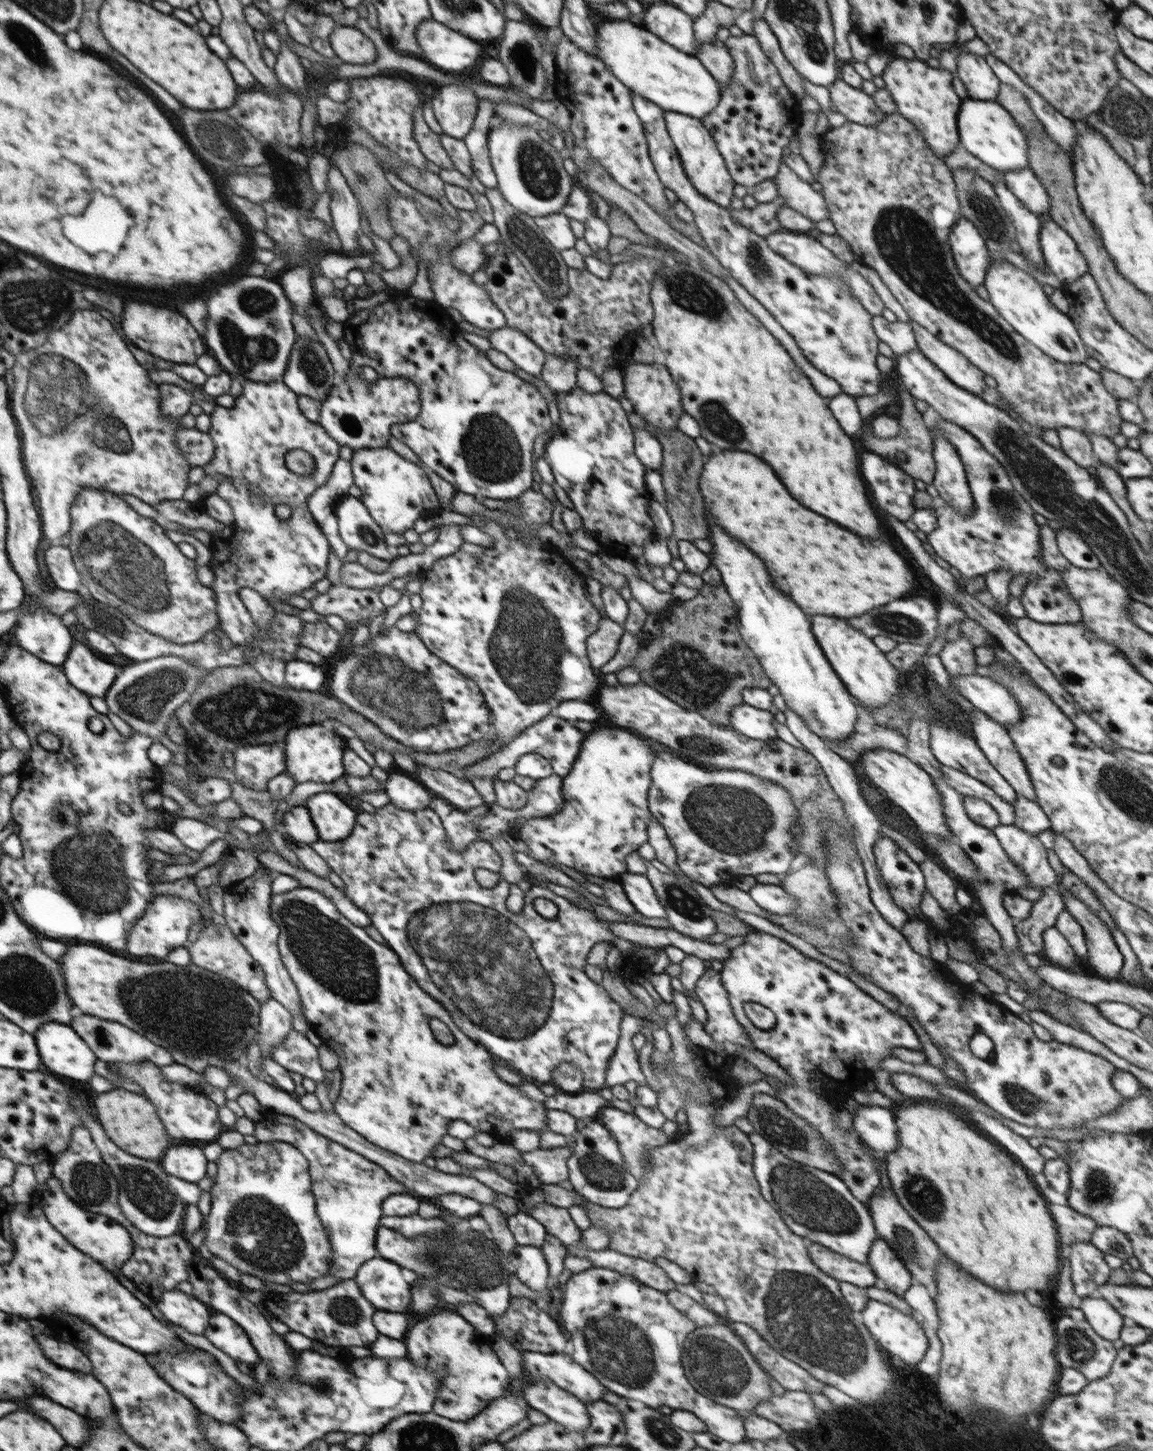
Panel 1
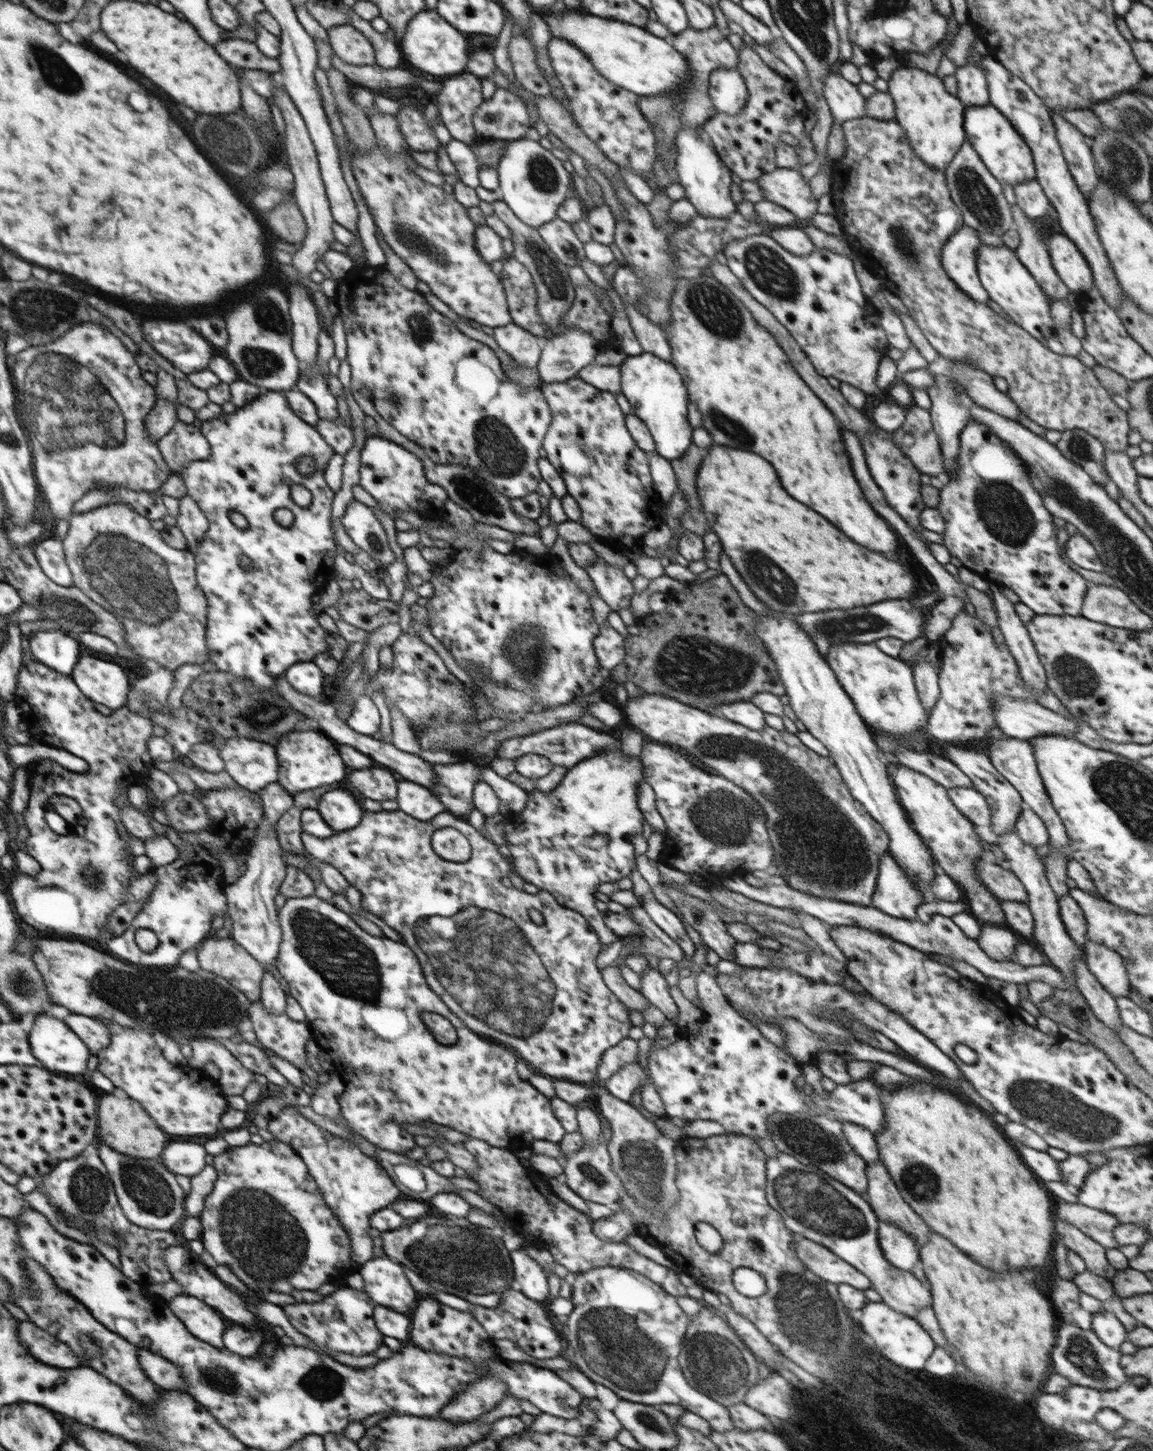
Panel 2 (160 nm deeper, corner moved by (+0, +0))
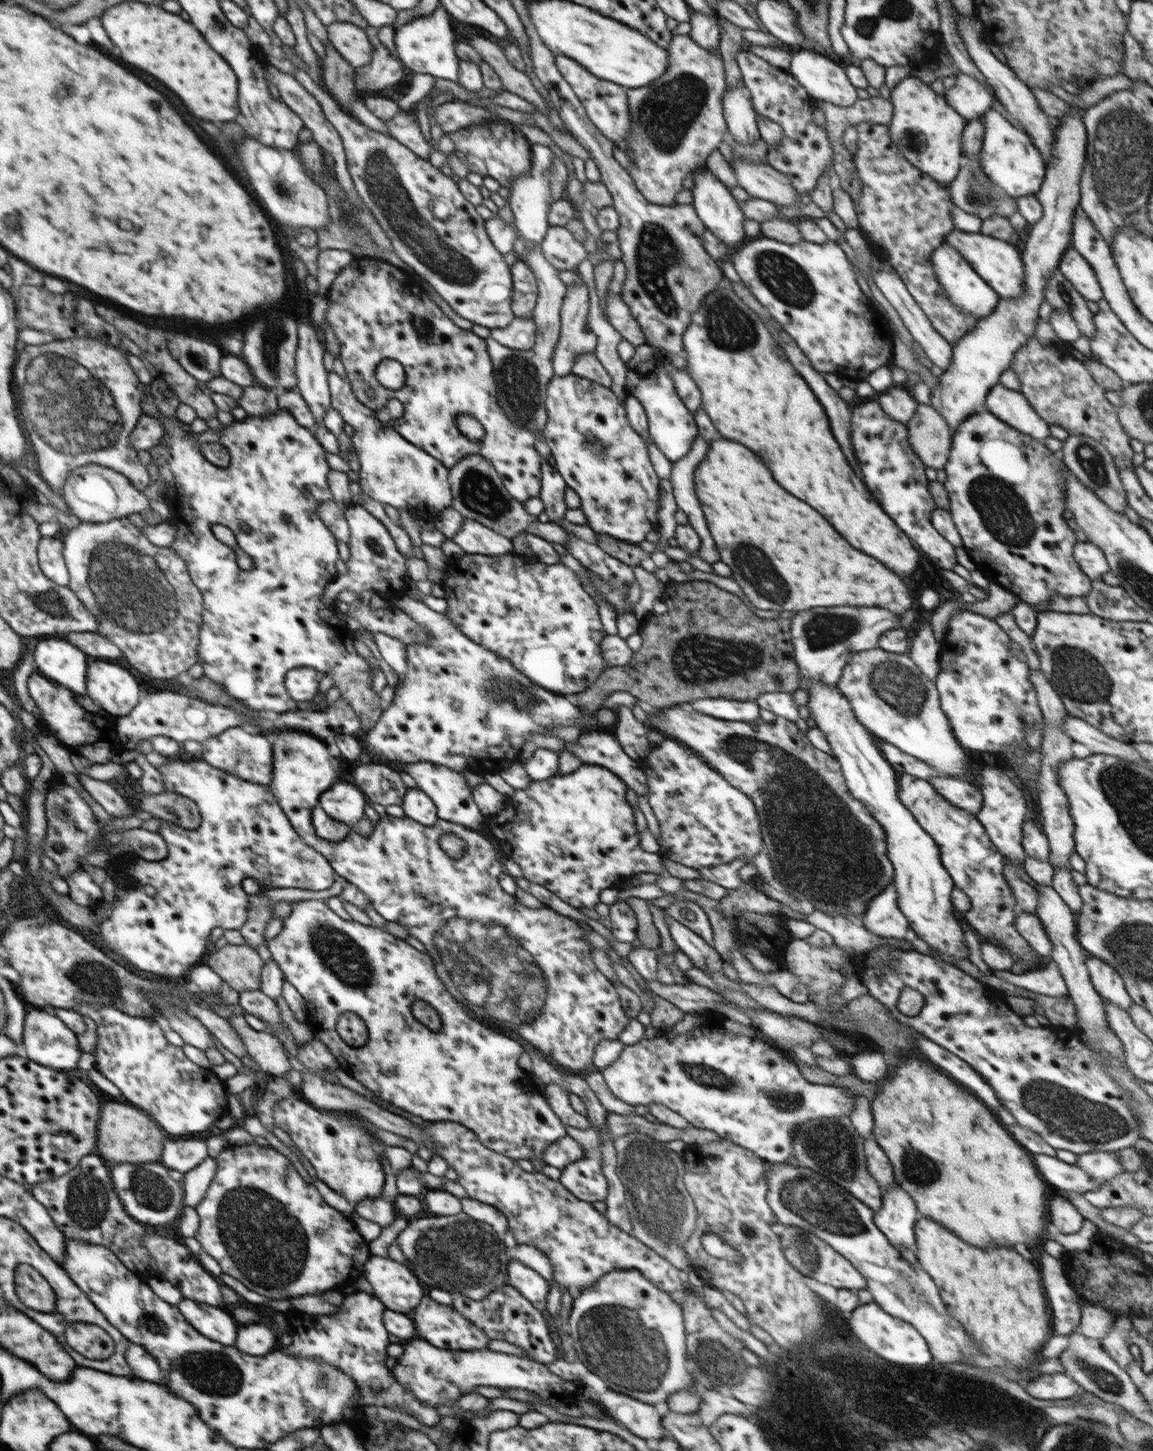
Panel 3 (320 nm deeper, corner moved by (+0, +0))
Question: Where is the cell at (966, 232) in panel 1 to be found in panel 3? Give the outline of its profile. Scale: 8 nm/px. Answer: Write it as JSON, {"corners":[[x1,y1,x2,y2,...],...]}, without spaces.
{"corners":[[947,242,934,249,931,256,934,274,952,304,959,306,976,322,993,314,999,303,999,294,970,266,970,263]]}

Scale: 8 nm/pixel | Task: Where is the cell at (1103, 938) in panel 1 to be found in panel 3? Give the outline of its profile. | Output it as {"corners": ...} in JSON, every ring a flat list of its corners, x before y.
{"corners":[[1091,957,1086,960,1087,969,1091,983,1096,989,1096,993,1106,1001,1127,1011,1134,1004,1125,989,1122,977,1111,966,1100,960]]}

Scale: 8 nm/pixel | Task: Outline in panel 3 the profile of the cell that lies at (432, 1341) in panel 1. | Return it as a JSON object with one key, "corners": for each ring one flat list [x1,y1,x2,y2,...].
{"corners":[[424,1296,420,1306,414,1309,413,1321,418,1331,416,1337,424,1339,432,1346,442,1350,479,1351,486,1349,490,1342,485,1332,476,1328,465,1316,462,1316,458,1311,454,1312,450,1305,442,1306,428,1296]]}

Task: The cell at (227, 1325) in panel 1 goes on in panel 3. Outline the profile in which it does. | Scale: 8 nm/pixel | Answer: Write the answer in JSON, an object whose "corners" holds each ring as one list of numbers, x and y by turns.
{"corners":[[250,1324,238,1330,238,1338,236,1339,236,1347,246,1354,252,1356,264,1356,270,1350,274,1350,276,1346,276,1336,270,1328,266,1326,258,1326,258,1324]]}

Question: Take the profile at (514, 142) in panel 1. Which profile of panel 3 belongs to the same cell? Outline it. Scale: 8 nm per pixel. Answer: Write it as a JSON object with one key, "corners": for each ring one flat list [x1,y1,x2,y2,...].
{"corners":[[543,144,531,145,531,166,530,173,528,175,522,175,522,177,516,177,512,181,509,190,512,193,512,197,508,198,510,203,512,215,515,218,515,225,519,234,522,234,525,239,531,242,541,243,546,236,549,229,548,211,550,205,554,202,552,200,552,191,550,188,550,169,552,157,554,154,549,147]]}

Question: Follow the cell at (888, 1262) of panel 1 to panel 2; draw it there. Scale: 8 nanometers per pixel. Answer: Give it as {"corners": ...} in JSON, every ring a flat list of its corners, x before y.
{"corners":[[880,1222,879,1243,886,1260,903,1271,911,1271,920,1262,917,1240,894,1223]]}

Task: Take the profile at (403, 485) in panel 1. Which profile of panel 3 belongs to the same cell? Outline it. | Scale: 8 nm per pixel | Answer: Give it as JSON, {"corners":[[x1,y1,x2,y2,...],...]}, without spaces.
{"corners":[[332,371,327,374,327,381,331,406,354,429,351,441,360,463,358,482,362,490,382,504,390,504,396,509,406,508,411,514,425,520,436,518,445,508,450,507,453,496,449,469,437,458,404,439,389,423,378,421,374,411,357,399,347,378]]}

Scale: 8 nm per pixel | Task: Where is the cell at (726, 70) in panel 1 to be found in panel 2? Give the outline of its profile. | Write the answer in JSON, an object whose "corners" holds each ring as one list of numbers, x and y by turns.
{"corners":[[716,69,708,79,708,92,716,111,736,115,746,107,748,89,737,69]]}

